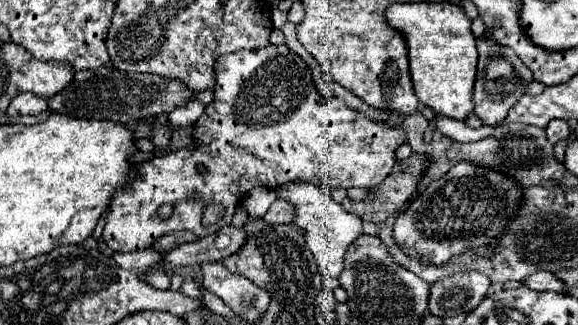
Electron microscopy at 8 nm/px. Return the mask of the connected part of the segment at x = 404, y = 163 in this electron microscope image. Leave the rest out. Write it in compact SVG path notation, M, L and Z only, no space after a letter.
M415 154L405 160L395 162L391 174L379 186L371 188L371 192L365 200L353 202L353 200L345 198L341 206L345 210L349 210L351 214L359 216L361 220L381 224L383 220L387 220L387 216L391 212L403 208L409 194L419 184L423 164L427 164L427 160L423 160L423 156L415 156Z

